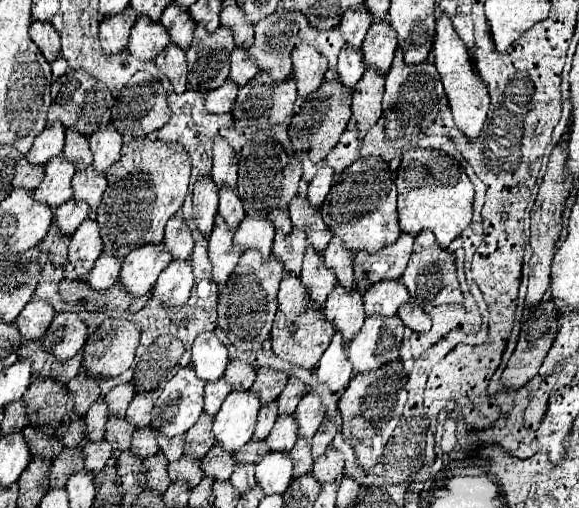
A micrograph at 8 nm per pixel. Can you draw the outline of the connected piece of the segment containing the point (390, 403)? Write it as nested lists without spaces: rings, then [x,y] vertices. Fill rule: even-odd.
[[[397,359],[397,361],[389,361],[389,365],[383,365],[381,369],[355,375],[339,399],[339,413],[343,417],[343,437],[355,449],[365,471],[377,465],[387,439],[397,427],[397,421],[407,401],[405,385],[407,385],[407,375],[403,371],[401,361]]]

